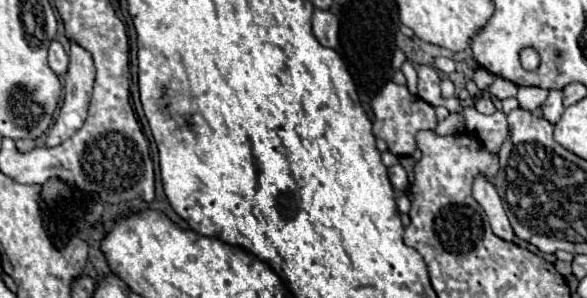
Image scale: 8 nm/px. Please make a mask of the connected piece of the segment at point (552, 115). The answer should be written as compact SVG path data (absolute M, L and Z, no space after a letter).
M551 90L549 96L547 96L547 100L545 100L545 104L541 106L543 118L549 120L551 124L557 124L559 118L561 118L561 114L563 114L563 110L565 110L563 104L561 104L561 100L563 100L561 92L559 90Z

